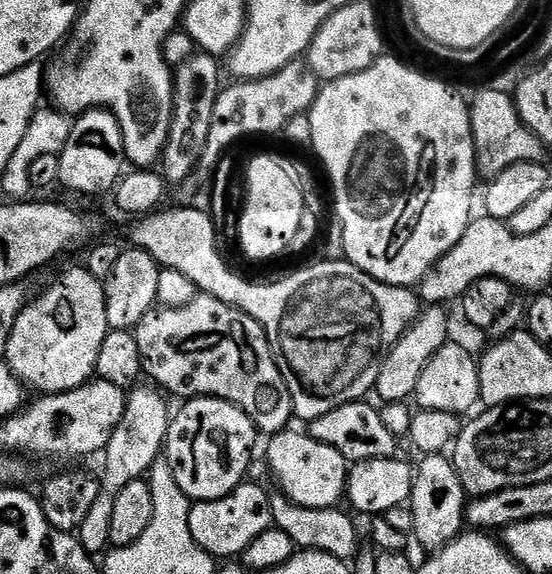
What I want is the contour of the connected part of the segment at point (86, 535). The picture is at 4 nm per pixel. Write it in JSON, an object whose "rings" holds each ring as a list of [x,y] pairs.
{"rings":[[[138,386],[125,400],[123,421],[119,421],[111,441],[103,452],[105,472],[100,472],[99,475],[101,485],[99,498],[96,499],[95,506],[87,513],[83,525],[79,525],[79,529],[75,532],[83,549],[87,549],[87,553],[94,557],[110,550],[111,516],[115,509],[115,497],[119,497],[119,493],[123,493],[123,488],[131,485],[131,481],[148,476],[154,461],[162,458],[163,455],[165,438],[169,432],[171,410],[169,411],[168,405],[165,404],[164,394],[158,393],[152,386],[149,386],[150,388],[145,386]]]}

